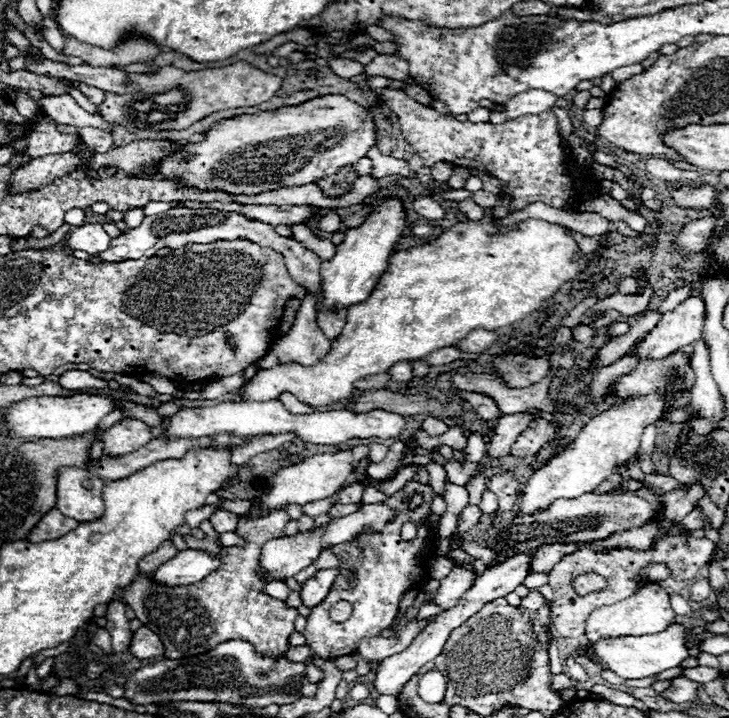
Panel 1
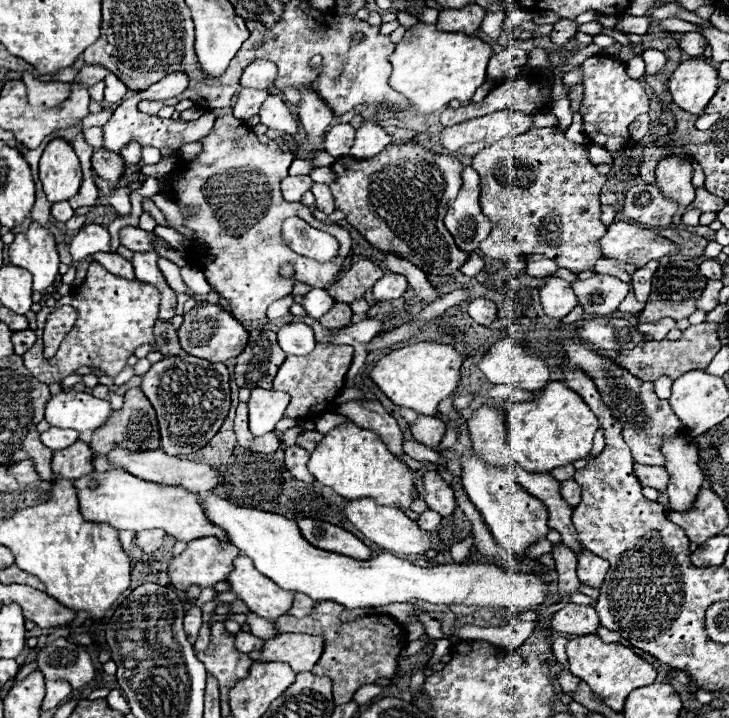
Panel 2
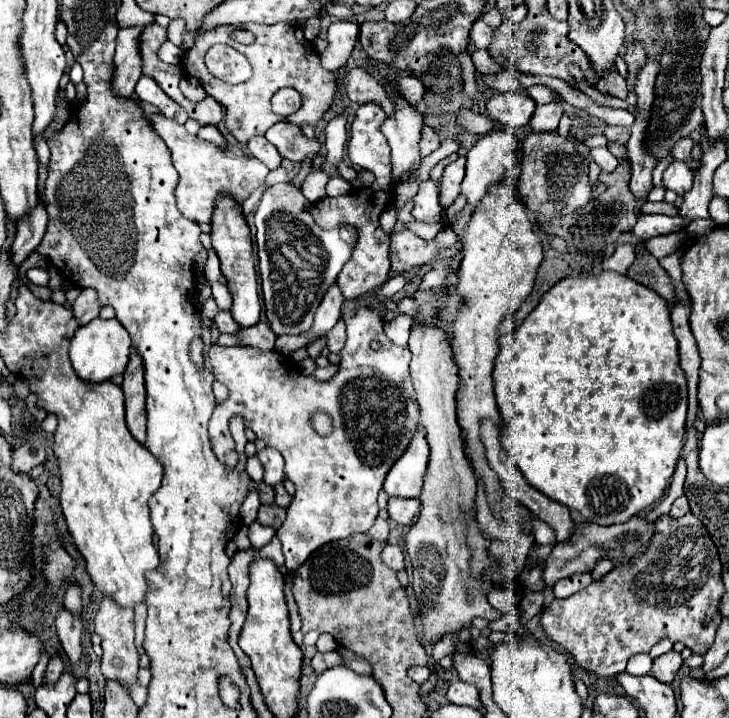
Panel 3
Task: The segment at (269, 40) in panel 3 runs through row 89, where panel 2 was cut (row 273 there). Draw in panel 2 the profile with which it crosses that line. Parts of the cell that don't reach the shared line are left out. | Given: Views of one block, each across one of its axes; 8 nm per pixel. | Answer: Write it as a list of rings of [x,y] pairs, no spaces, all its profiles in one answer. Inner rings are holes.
[[[222,116],[214,122],[212,132],[200,140],[204,144],[202,154],[180,166],[182,176],[172,180],[172,196],[180,204],[198,208],[198,216],[184,222],[186,228],[196,232],[194,252],[200,256],[214,256],[214,262],[202,264],[208,284],[220,294],[232,308],[232,314],[240,322],[266,318],[266,310],[272,302],[292,294],[296,280],[324,288],[338,274],[344,258],[350,254],[350,234],[338,224],[322,224],[316,220],[308,206],[300,202],[286,202],[280,192],[280,182],[288,176],[292,152],[282,152],[276,142],[260,144],[256,134],[234,116]],[[288,216],[300,216],[314,228],[330,232],[340,242],[340,254],[330,264],[318,264],[310,258],[292,252],[280,236],[280,224]],[[290,264],[294,268],[292,278],[282,278],[280,268]]]

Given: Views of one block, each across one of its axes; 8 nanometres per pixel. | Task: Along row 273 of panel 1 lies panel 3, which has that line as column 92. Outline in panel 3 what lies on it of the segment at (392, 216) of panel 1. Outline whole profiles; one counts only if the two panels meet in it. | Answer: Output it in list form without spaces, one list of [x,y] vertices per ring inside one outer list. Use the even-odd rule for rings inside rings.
[[[96,318],[92,322],[88,322],[86,326],[80,326],[74,332],[74,338],[70,342],[70,362],[76,370],[76,374],[84,380],[84,382],[92,382],[92,384],[100,384],[110,380],[116,374],[122,374],[126,370],[128,364],[128,354],[130,354],[130,336],[124,330],[124,326],[120,326],[118,320],[102,320]]]

